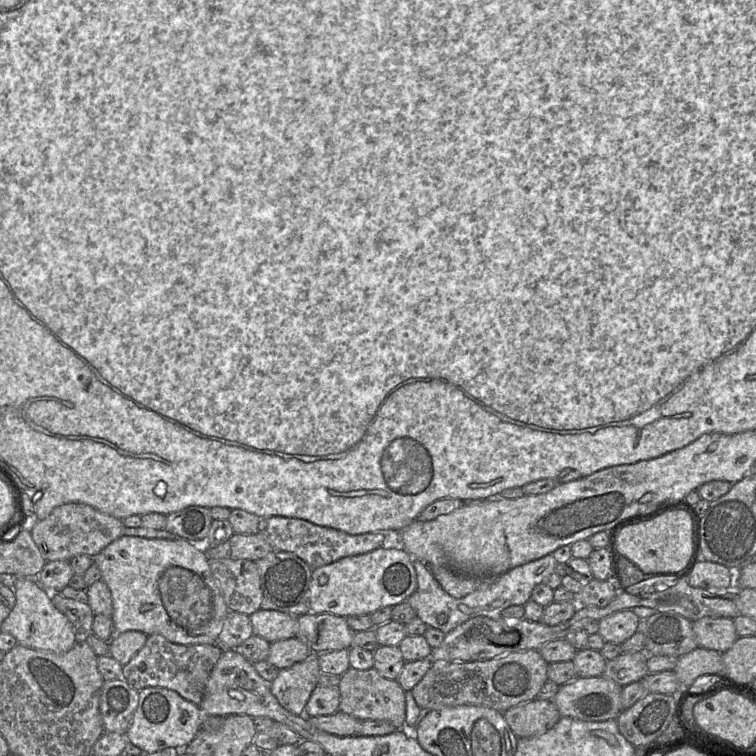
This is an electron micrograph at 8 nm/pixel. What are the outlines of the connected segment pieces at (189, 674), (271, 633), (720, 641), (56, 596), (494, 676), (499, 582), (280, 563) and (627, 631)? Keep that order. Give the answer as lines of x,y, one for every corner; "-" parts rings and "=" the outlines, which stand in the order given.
159,634
148,635
145,645
123,666
122,679
138,691
145,687
174,690
184,699
199,706
209,675
222,652
217,645
182,645
172,643
=
259,609
250,616
253,634
270,644
296,636
296,617
274,610
=
703,617
692,622
692,627
698,647
720,654
727,651
738,638
731,618
=
51,593
53,605
63,613
72,625
76,643
83,642
92,633
95,614
88,603
73,600
60,593
=
539,650
514,652
485,661
432,662
411,692
423,711
474,705
504,713
511,707
536,698
548,681
548,666
=
548,554
494,577
465,597
454,598
442,589
432,575
430,568
424,562
413,560
416,589
404,602
407,602
413,608
416,617
422,620
427,627
436,628
446,634
471,618
484,616
490,619
500,619
503,610
507,607
524,606
530,600
534,587
543,583
546,577
555,573
556,565
557,561
553,555
=
272,551
255,561
263,595
281,607
291,607
306,600
312,568
295,554
=
623,610
599,621
599,631
605,642
621,645
641,629
642,620
632,611

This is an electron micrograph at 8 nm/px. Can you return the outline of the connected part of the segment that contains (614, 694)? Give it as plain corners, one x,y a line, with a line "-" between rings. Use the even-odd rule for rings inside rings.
603,675
595,677
576,677
575,679
560,685
554,698
549,700
553,700
561,717
568,716
584,721
600,722
609,719
616,719
623,711
623,705
621,702
622,688
623,687
615,681

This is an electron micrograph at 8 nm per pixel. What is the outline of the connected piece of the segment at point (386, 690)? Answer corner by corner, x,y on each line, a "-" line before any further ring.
349,667
340,676
338,688
340,692
339,711
359,720
389,721
396,729
405,727
405,691
397,680
382,677
373,667
368,670

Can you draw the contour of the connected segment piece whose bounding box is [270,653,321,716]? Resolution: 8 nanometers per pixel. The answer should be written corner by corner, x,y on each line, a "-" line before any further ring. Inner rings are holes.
310,653
304,660
278,671
270,683
272,694
280,705
297,716
304,716
304,708
321,673
318,654

